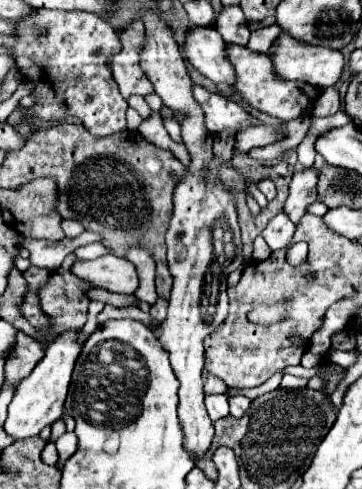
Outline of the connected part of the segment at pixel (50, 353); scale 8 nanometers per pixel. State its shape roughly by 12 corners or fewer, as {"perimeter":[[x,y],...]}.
{"perimeter":[[65,330],[17,386],[5,430],[37,436],[63,416],[81,330]]}

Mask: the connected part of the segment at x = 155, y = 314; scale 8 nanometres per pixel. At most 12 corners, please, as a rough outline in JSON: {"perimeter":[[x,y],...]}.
{"perimeter":[[167,300],[151,306],[151,318],[161,324],[167,318]]}

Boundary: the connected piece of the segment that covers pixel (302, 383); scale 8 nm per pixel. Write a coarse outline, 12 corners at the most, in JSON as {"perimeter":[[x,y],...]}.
{"perimeter":[[285,374],[279,388],[305,388],[307,378]]}

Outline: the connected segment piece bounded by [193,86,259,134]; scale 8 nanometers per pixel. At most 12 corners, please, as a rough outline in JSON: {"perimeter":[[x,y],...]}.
{"perimeter":[[195,86],[211,134],[259,126],[237,102]]}

